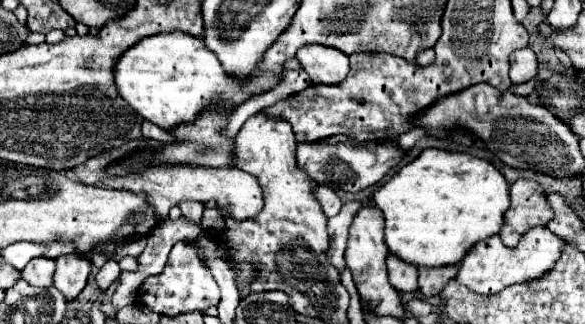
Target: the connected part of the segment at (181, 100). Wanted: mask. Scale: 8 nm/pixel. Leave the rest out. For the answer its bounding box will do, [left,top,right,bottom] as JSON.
[113,31,281,129]

